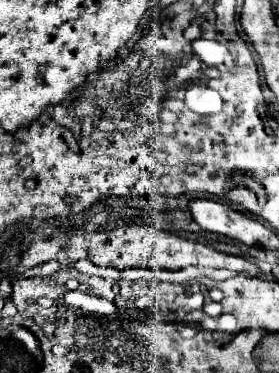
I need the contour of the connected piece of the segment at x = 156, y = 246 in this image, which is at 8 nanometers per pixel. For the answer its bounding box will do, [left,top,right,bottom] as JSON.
[86,224,260,276]

